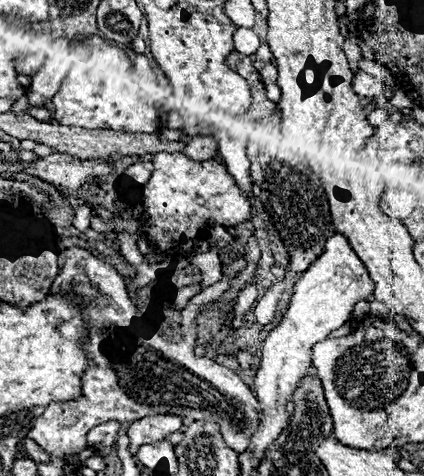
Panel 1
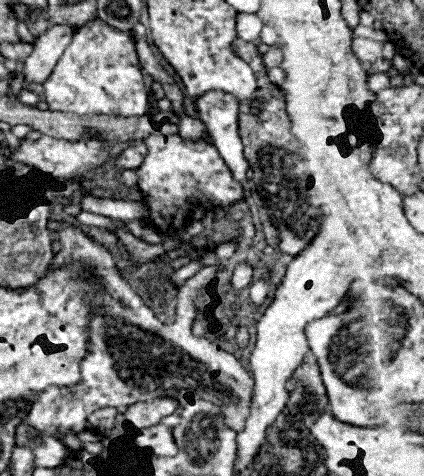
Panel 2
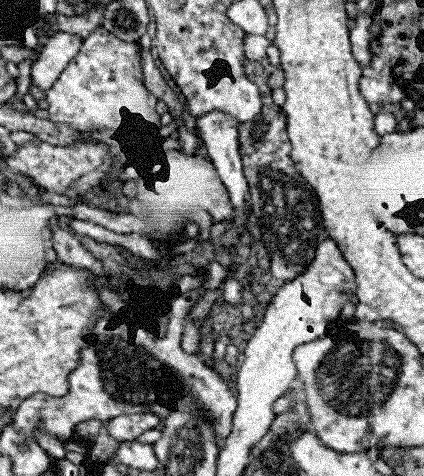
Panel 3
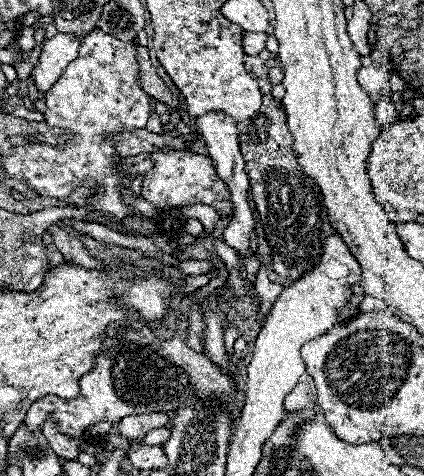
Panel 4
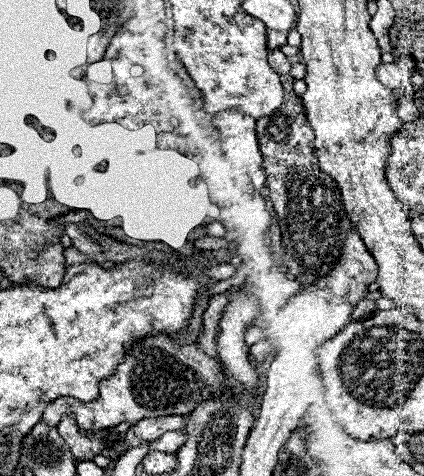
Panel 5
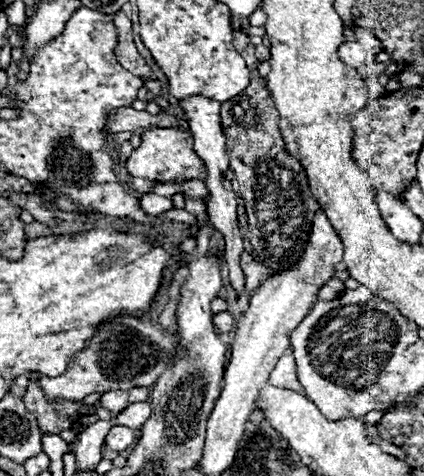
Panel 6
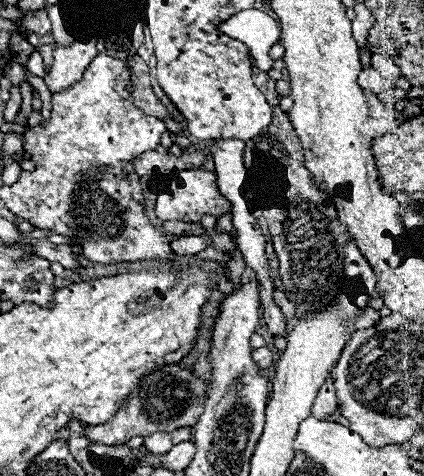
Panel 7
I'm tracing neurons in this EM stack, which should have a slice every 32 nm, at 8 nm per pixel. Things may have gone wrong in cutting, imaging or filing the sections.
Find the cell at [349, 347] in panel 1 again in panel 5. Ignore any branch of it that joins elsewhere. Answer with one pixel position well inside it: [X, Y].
[406, 383]

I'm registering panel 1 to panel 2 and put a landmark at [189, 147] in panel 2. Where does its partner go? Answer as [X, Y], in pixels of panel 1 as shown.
[197, 165]

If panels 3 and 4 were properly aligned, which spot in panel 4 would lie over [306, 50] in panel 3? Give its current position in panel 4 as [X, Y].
[304, 45]

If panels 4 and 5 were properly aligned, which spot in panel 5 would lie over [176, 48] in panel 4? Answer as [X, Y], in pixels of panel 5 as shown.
[198, 42]

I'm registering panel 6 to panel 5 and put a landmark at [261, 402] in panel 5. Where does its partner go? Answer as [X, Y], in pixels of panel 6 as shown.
[226, 374]

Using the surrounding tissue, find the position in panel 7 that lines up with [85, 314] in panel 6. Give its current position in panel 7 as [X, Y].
[123, 361]

